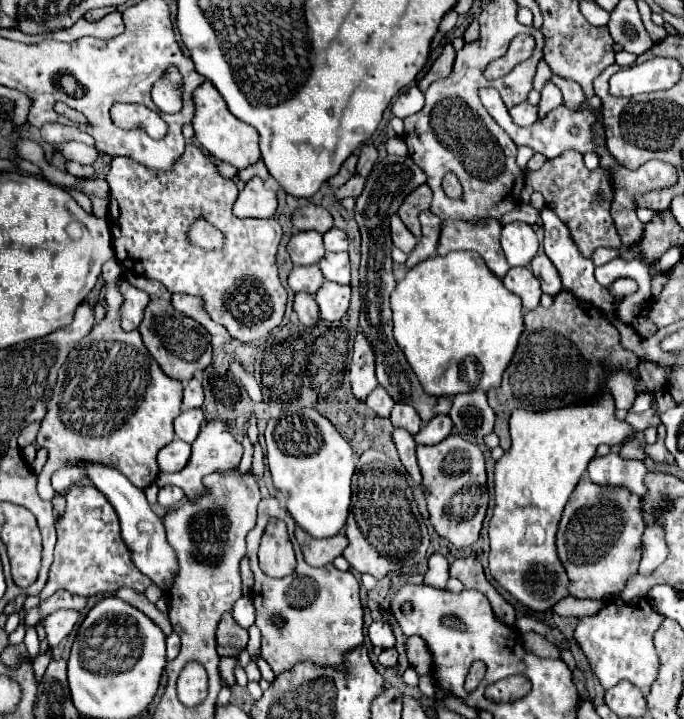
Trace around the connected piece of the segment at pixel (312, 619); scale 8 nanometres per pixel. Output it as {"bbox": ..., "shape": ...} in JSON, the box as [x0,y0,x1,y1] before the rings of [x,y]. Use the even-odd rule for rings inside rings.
{"bbox":[248,496,364,674],"shape":[[[264,496],[258,506],[258,522],[248,534],[248,558],[250,558],[250,568],[254,572],[252,602],[256,608],[256,626],[262,632],[262,658],[270,664],[274,674],[288,672],[298,662],[314,662],[318,666],[330,666],[334,670],[344,672],[346,654],[356,646],[360,646],[364,640],[362,636],[364,610],[358,596],[360,584],[352,576],[352,572],[342,572],[334,564],[322,568],[306,564],[294,540],[294,520],[288,514],[288,510],[282,508],[280,502],[272,496]],[[274,518],[286,522],[298,560],[296,570],[282,580],[266,576],[258,568],[258,556],[256,556],[264,528]],[[272,616],[282,616],[284,624],[280,626],[272,624]]]}

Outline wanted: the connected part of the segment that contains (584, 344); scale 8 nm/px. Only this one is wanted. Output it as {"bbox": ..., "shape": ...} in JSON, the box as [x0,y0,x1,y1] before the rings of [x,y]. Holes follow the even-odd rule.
{"bbox":[488,290,638,450],"shape":[[[562,290],[550,308],[538,306],[524,314],[524,334],[520,336],[516,354],[512,364],[504,370],[502,384],[496,390],[488,390],[488,402],[496,412],[494,432],[500,438],[500,446],[504,450],[510,448],[508,434],[508,418],[514,408],[524,410],[548,410],[574,404],[592,396],[602,382],[606,382],[606,374],[600,364],[610,366],[626,366],[636,372],[638,358],[630,350],[620,346],[620,332],[612,326],[602,312],[574,298],[570,292]],[[560,334],[560,336],[550,336]]]}

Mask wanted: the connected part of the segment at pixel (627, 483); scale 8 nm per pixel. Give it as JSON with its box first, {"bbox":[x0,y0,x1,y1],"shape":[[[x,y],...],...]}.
{"bbox":[592,452,646,496],"shape":[[[616,452],[602,458],[594,456],[592,460],[592,482],[598,486],[624,486],[634,494],[644,496],[644,474],[646,466],[640,460],[626,460]]]}

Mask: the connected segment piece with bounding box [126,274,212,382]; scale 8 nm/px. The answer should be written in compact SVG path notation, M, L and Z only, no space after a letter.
M128 274L126 280L132 282L132 286L142 288L150 296L150 302L144 310L144 318L140 322L138 332L142 334L142 340L144 340L148 352L160 364L164 374L174 380L188 382L198 370L206 370L212 362L212 346L210 346L208 330L194 318L172 308L172 294L168 294L168 290L160 282L146 280L146 278L140 278L134 274Z

